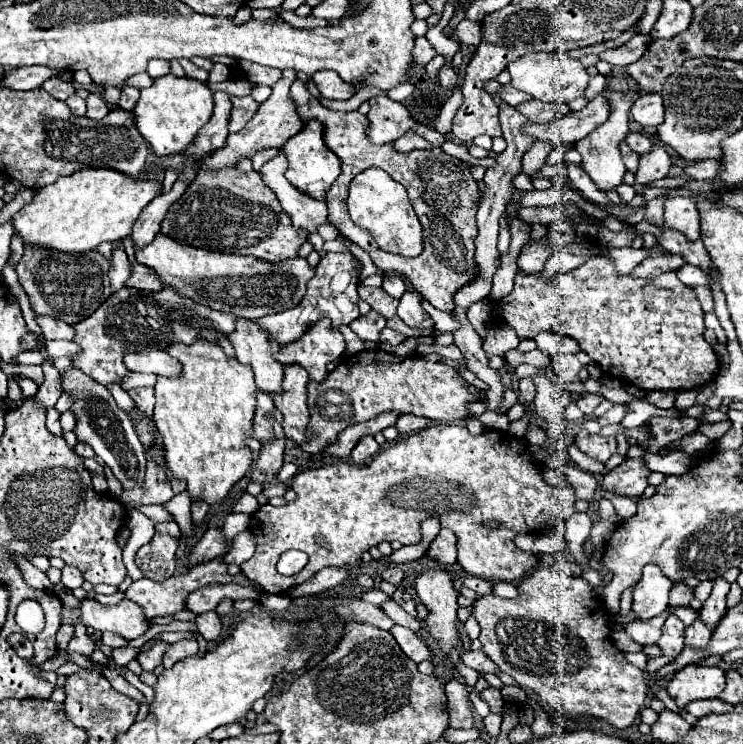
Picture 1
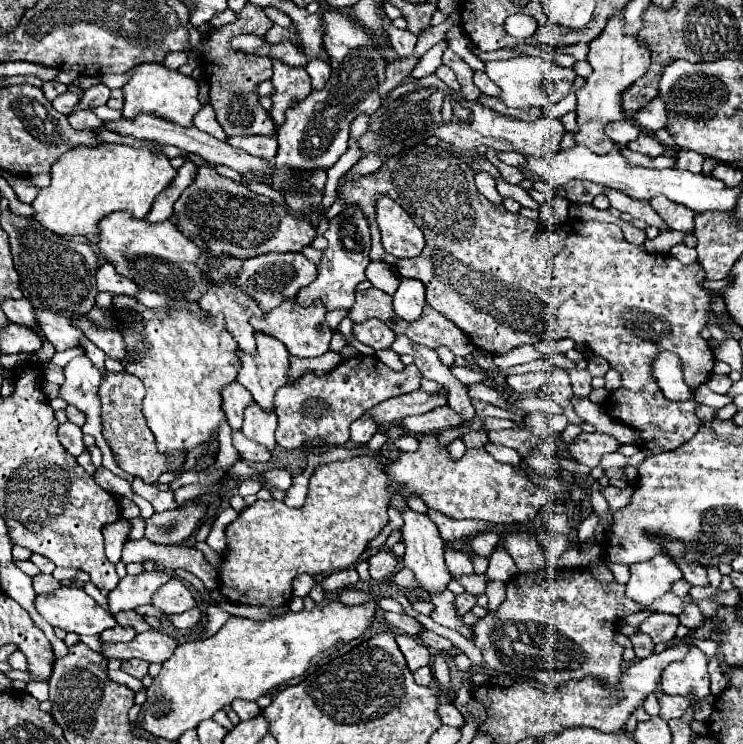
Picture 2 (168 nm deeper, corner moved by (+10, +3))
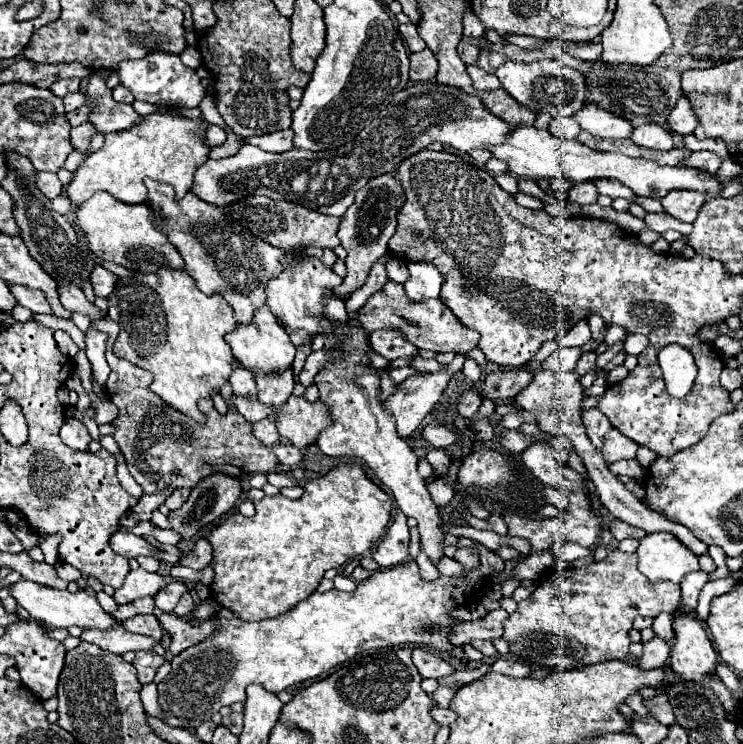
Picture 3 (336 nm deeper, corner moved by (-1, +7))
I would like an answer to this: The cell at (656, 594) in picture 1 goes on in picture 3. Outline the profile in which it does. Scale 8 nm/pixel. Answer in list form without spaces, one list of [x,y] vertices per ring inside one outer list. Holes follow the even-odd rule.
[[[655,532],[647,534],[639,548],[639,570],[651,580],[671,580],[671,582],[681,582],[685,574],[699,570],[697,556],[693,552],[687,552],[675,536],[667,532]]]

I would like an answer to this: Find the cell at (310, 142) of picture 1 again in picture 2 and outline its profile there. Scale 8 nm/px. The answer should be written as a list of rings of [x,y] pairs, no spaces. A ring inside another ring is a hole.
[[[326,10],[322,14],[324,22],[324,46],[328,56],[332,56],[332,76],[322,90],[312,90],[308,100],[302,104],[294,104],[286,112],[284,124],[276,132],[278,154],[274,164],[278,168],[288,166],[292,170],[328,170],[338,162],[338,158],[348,148],[348,132],[350,122],[360,112],[376,112],[380,106],[378,84],[384,82],[386,60],[380,52],[378,40],[370,38],[370,34],[358,24],[354,24],[348,16]]]

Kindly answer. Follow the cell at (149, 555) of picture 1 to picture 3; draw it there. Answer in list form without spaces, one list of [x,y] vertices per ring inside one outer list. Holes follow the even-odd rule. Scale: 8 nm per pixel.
[[[215,472],[215,476],[207,476],[207,480],[201,480],[191,490],[189,500],[179,510],[169,514],[169,522],[171,522],[171,526],[173,526],[173,530],[177,534],[181,534],[183,538],[191,538],[191,536],[195,536],[199,532],[199,528],[211,524],[213,520],[217,520],[219,516],[229,512],[235,506],[239,494],[241,494],[241,482],[237,478],[231,478],[231,476],[223,474],[223,472],[221,474]]]

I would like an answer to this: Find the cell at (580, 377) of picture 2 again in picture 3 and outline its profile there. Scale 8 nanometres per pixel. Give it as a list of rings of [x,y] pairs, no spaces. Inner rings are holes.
[[[585,352],[581,358],[579,358],[579,362],[577,362],[577,374],[587,374],[591,368],[593,368],[593,364],[595,364],[595,352]]]

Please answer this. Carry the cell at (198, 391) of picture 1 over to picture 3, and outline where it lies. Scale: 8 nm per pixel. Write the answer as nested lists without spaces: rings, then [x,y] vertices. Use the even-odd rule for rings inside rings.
[[[161,268],[155,274],[131,272],[129,278],[119,276],[115,290],[109,296],[109,318],[117,320],[121,328],[113,346],[115,356],[135,364],[137,368],[149,370],[153,374],[151,390],[155,394],[159,394],[175,410],[203,422],[203,414],[197,408],[197,400],[211,398],[213,396],[211,390],[213,388],[219,390],[229,380],[229,374],[233,372],[231,368],[233,352],[229,344],[223,340],[223,336],[231,332],[237,322],[233,318],[227,300],[219,294],[205,296],[185,270]]]

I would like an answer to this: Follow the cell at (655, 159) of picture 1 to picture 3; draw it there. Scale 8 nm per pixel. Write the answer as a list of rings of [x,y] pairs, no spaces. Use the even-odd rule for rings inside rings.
[[[659,124],[637,126],[629,138],[633,140],[633,144],[645,146],[645,148],[655,148],[655,150],[671,150],[673,148],[671,134]]]

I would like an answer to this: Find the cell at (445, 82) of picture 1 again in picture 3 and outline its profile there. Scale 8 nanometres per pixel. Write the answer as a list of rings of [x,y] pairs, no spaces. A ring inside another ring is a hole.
[[[467,66],[467,72],[469,72],[469,76],[473,80],[473,86],[477,90],[497,90],[501,86],[495,74],[483,72],[479,66]]]

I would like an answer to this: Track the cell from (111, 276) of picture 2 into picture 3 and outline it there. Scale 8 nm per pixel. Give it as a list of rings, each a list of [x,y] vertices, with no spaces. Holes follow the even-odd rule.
[[[95,266],[91,272],[91,284],[95,290],[95,296],[109,296],[113,292],[113,286],[117,282],[117,276],[105,270],[103,266]]]

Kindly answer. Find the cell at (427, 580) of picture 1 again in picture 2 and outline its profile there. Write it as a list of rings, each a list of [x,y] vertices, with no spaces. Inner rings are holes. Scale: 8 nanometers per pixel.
[[[406,510],[402,514],[402,518],[404,518],[402,538],[404,538],[404,546],[406,546],[404,566],[414,572],[414,578],[420,584],[420,590],[424,590],[426,594],[442,594],[448,588],[448,582],[452,580],[452,576],[444,564],[444,542],[440,538],[436,524],[428,516],[416,514],[412,510]]]

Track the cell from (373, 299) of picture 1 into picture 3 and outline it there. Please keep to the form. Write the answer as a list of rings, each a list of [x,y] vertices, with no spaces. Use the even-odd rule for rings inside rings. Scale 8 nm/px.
[[[391,280],[379,292],[375,292],[367,300],[367,304],[359,310],[359,322],[363,324],[367,332],[375,332],[375,330],[405,332],[405,338],[419,350],[465,354],[473,350],[479,342],[479,332],[465,328],[439,298],[425,300],[425,302],[413,302],[407,298],[403,284],[395,284]]]

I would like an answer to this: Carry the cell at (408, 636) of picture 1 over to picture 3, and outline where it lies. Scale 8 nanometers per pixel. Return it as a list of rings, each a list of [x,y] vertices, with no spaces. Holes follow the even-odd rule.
[[[421,646],[413,648],[413,664],[417,666],[421,678],[443,678],[443,676],[449,676],[455,672],[455,668],[449,662],[427,652]]]

